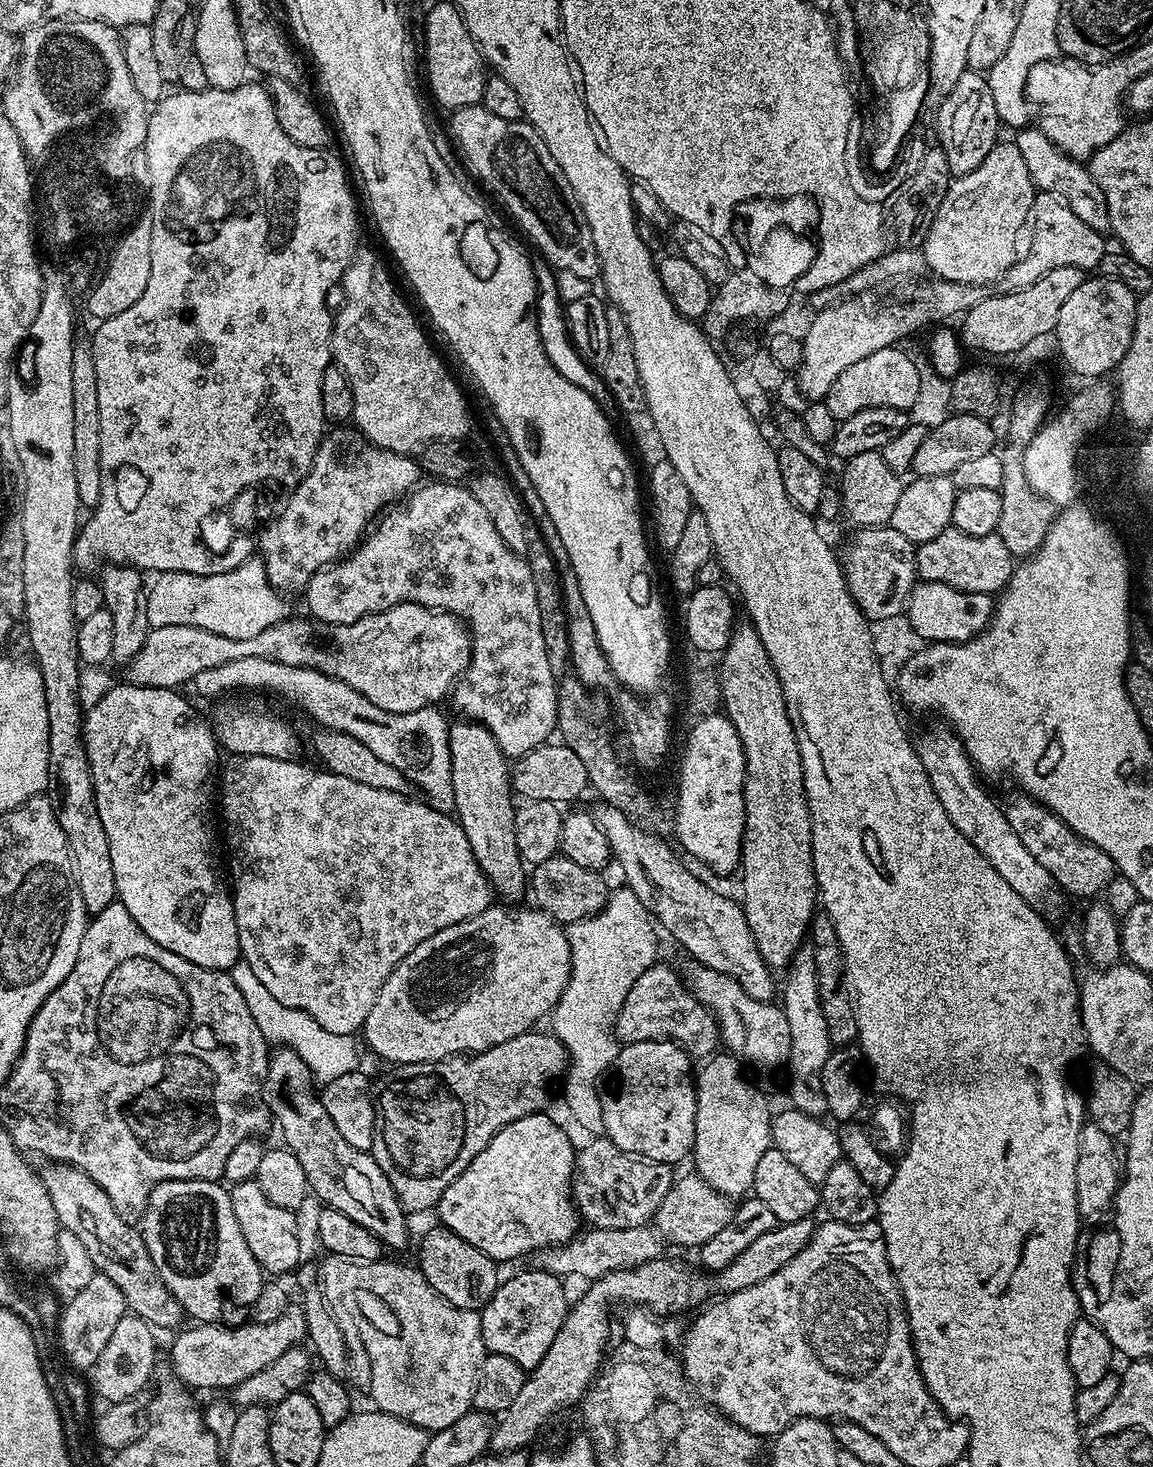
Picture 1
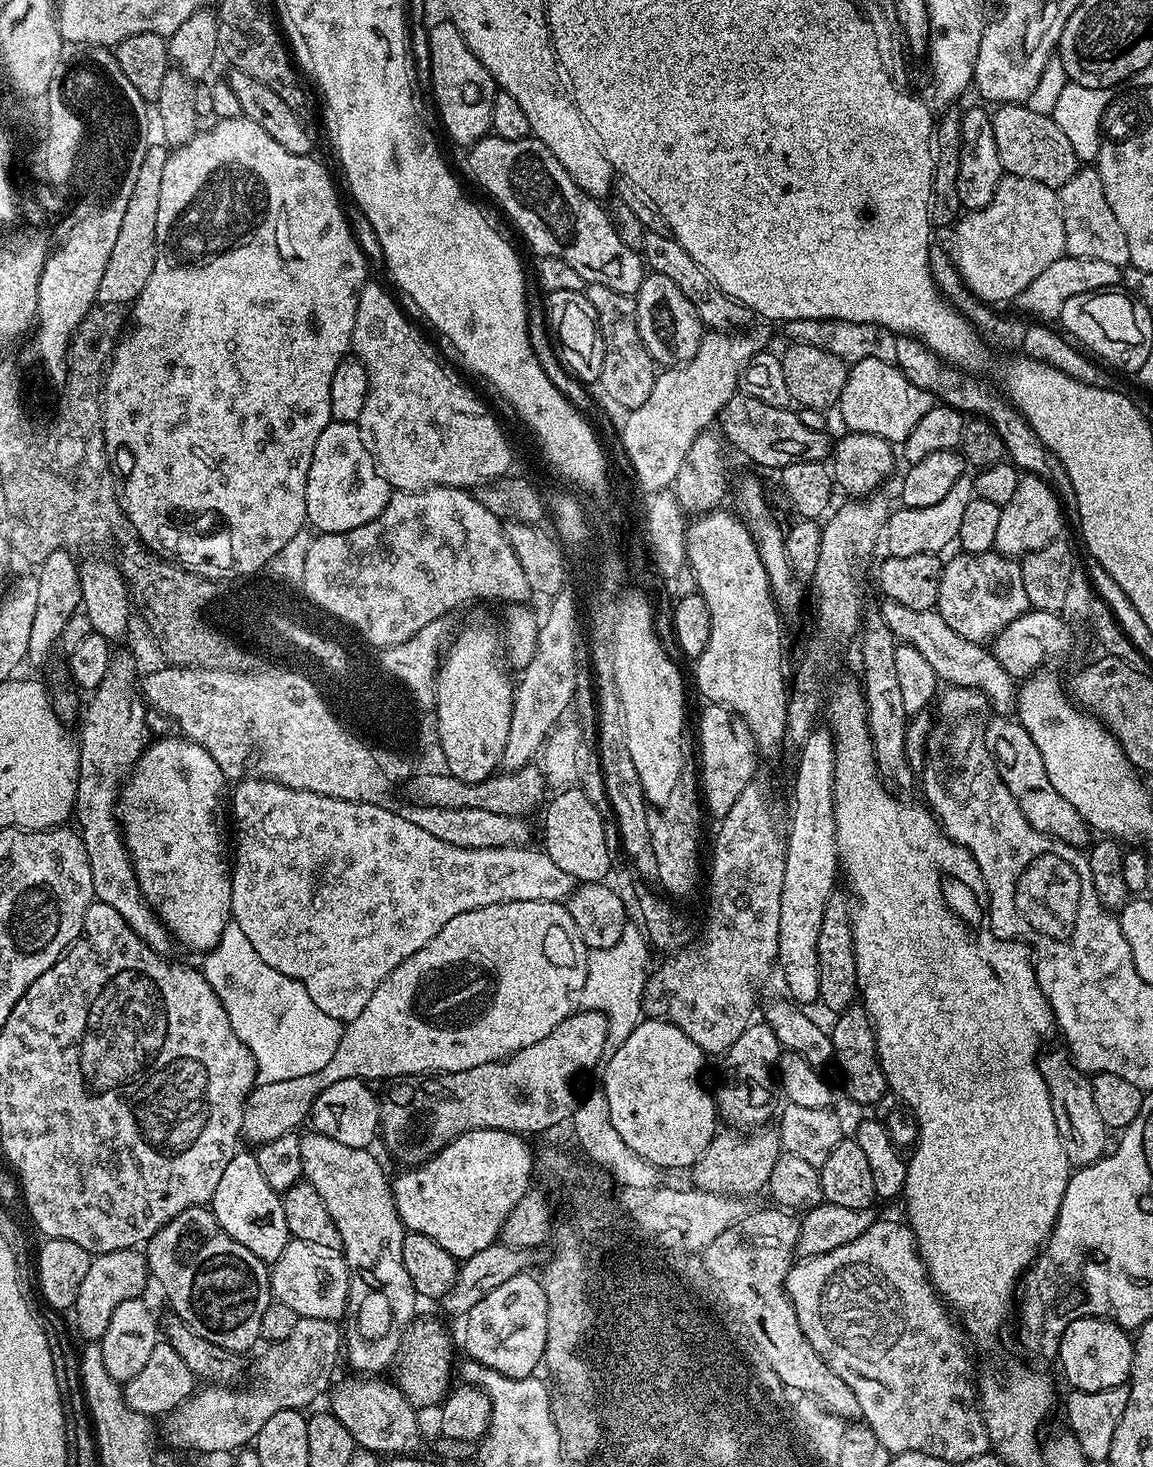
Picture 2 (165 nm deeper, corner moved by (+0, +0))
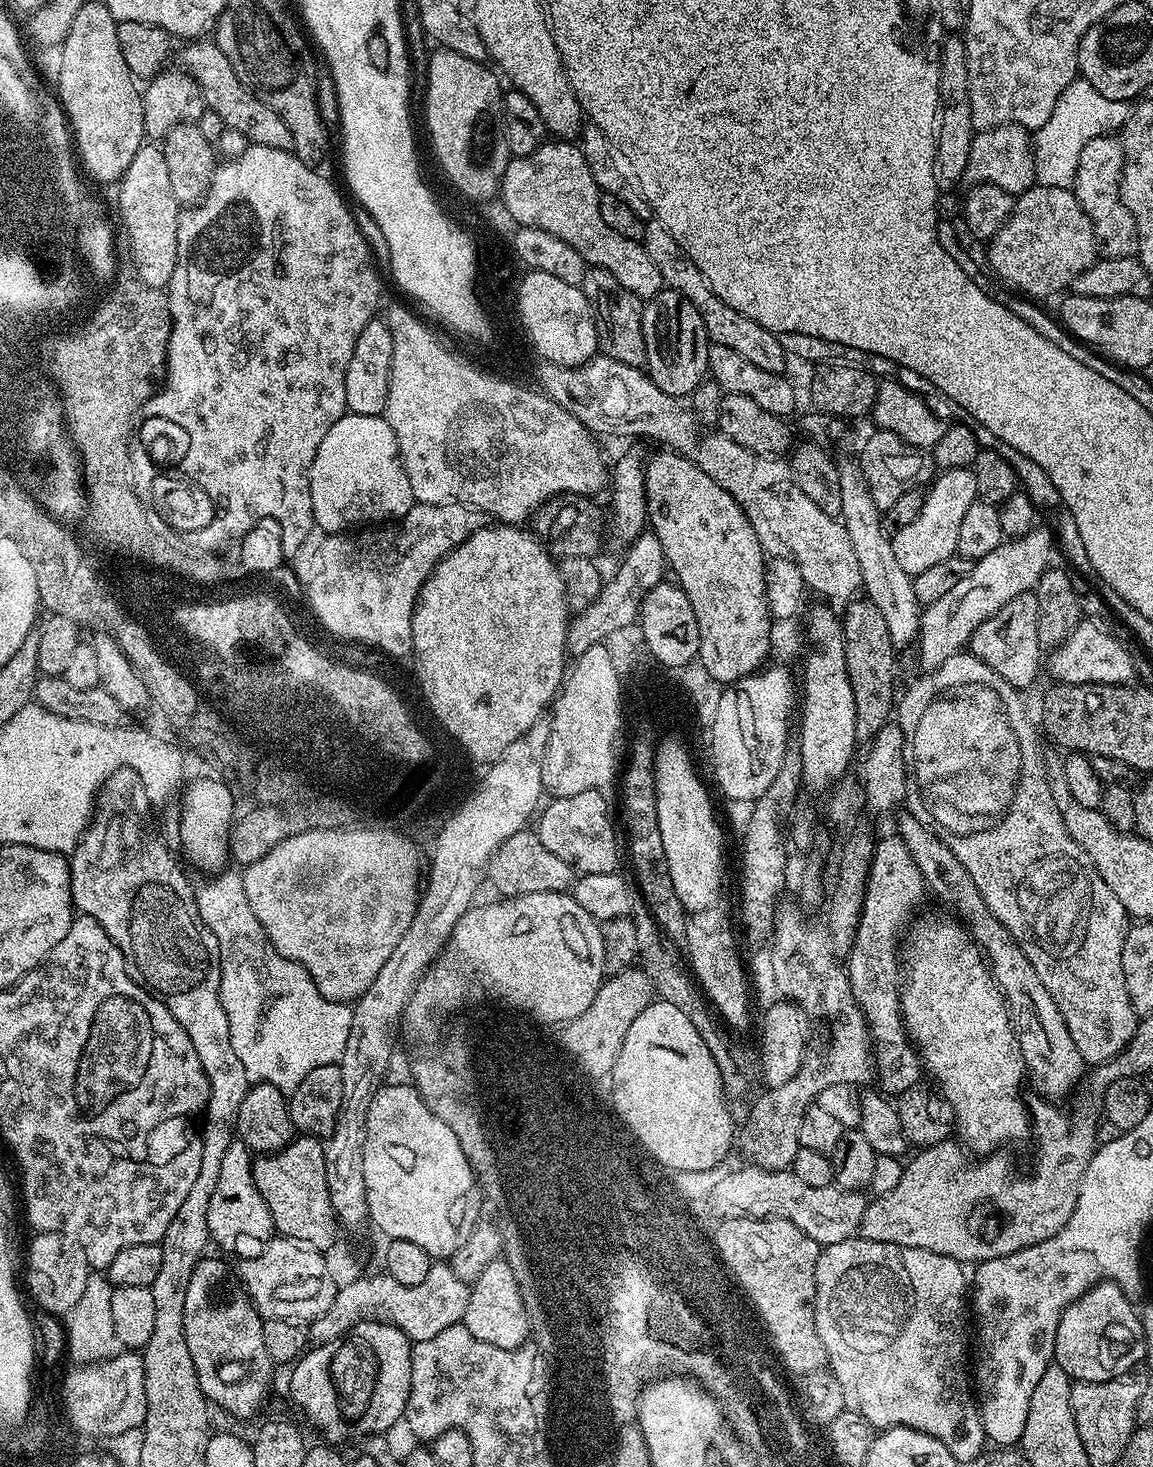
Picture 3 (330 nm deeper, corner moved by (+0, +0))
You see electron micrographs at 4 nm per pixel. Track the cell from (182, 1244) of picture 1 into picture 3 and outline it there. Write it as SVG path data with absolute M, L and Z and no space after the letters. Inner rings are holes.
M202 1258L194 1266L190 1274L190 1282L186 1286L186 1310L184 1311L184 1329L186 1330L186 1346L190 1346L190 1358L194 1358L194 1370L198 1374L198 1386L202 1388L202 1394L208 1400L209 1405L221 1408L224 1412L229 1412L232 1416L237 1416L240 1420L248 1420L264 1404L264 1399L268 1396L268 1383L272 1380L272 1371L274 1365L272 1359L266 1354L266 1342L262 1342L262 1330L264 1329L264 1320L256 1313L256 1307L252 1305L251 1300L243 1291L231 1288L224 1279L227 1278L228 1272L224 1269L224 1264L220 1260L208 1260Z

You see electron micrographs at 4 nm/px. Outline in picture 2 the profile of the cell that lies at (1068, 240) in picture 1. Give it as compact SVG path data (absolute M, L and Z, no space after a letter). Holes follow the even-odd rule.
M1092 166L1081 168L1058 189L1062 222L1066 226L1065 253L1078 258L1090 258L1098 262L1110 262L1110 266L1123 269L1130 261L1130 246L1110 202L1106 202L1106 190L1102 190L1102 178Z

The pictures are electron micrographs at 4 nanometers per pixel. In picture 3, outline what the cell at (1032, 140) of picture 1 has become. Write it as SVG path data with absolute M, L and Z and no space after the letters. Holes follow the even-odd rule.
M1003 124L985 132L976 132L970 154L966 158L963 183L968 186L989 184L1006 190L1014 198L1036 184L1036 159L1032 153L1034 140L1029 129L1017 124Z

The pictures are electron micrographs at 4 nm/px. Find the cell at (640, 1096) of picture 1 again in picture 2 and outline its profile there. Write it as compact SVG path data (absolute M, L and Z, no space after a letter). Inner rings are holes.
M644 1018L603 1065L602 1091L610 1106L614 1130L622 1134L622 1142L632 1144L632 1149L642 1152L642 1158L657 1170L691 1169L716 1136L716 1102L713 1093L700 1085L704 1060L705 1052L690 1042L678 1026L665 1020Z

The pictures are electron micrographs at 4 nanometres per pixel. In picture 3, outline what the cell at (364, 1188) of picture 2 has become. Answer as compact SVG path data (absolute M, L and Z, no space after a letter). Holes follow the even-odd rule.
M363 1320L335 1347L332 1344L309 1347L291 1365L288 1396L329 1445L341 1446L347 1440L356 1442L365 1436L387 1433L387 1428L401 1423L404 1407L408 1405L412 1346L413 1341L406 1333L392 1324Z

